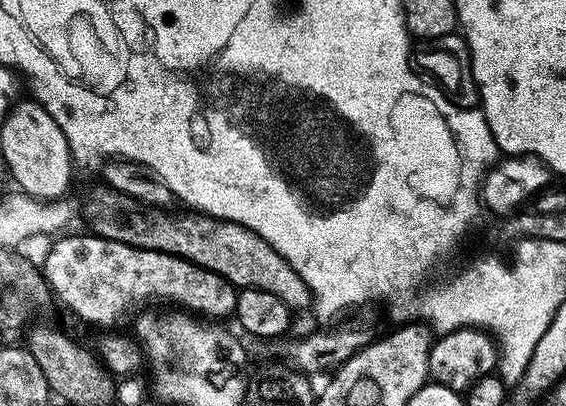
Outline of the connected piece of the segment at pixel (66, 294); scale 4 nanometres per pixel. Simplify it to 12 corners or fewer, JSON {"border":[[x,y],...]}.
{"border":[[90,233],[41,263],[54,298],[111,323],[153,298],[234,316],[225,277]]}

